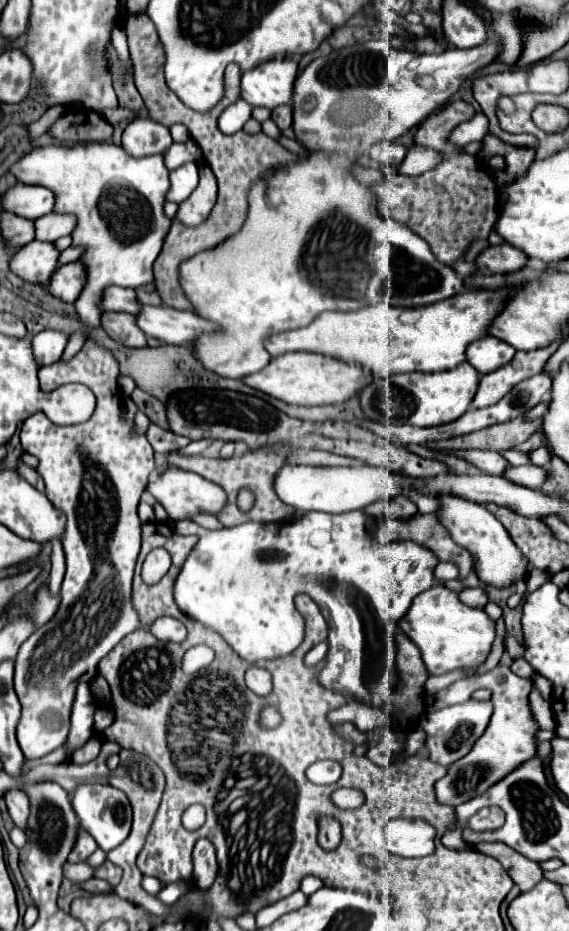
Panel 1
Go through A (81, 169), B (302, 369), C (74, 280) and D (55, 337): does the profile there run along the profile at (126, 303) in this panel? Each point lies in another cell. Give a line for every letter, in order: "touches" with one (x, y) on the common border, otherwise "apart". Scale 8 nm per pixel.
A: touches (106, 289)
B: apart
C: apart
D: apart

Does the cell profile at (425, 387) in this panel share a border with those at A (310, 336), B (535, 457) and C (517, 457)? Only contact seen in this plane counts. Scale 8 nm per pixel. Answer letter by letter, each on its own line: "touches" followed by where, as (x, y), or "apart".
A: touches (432, 372)
B: apart
C: apart

